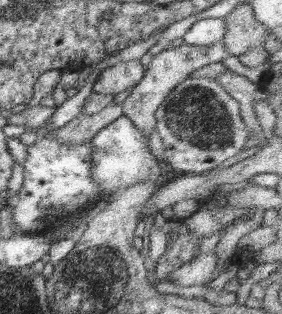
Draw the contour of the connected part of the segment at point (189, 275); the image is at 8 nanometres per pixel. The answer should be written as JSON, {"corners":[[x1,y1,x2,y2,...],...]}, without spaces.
{"corners":[[216,249,198,255,198,257,194,257,186,265,176,268,176,270,170,274,168,281,180,286,192,286,195,284,206,285,210,282,214,270,216,270,216,260,218,260]]}

